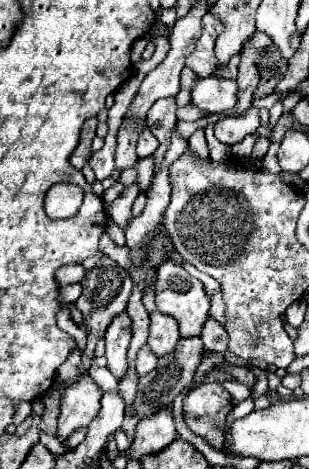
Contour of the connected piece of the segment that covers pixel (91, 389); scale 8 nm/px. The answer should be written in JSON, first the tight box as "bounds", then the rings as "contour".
{"bounds":[55,375,103,443],"contour":[[[83,375],[73,387],[67,387],[63,391],[63,403],[55,433],[55,437],[61,443],[79,427],[89,427],[89,423],[95,419],[99,411],[101,395],[103,391],[87,375]]]}

